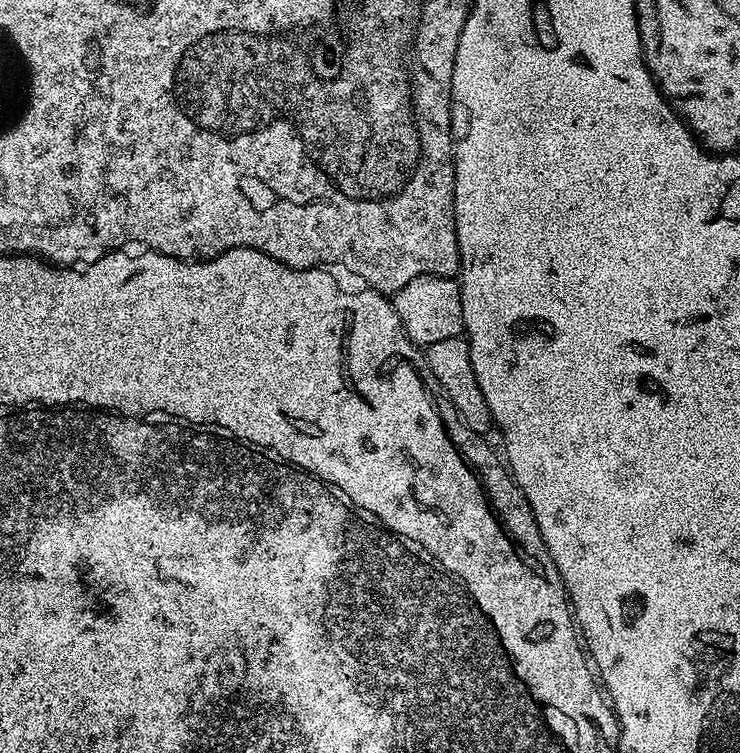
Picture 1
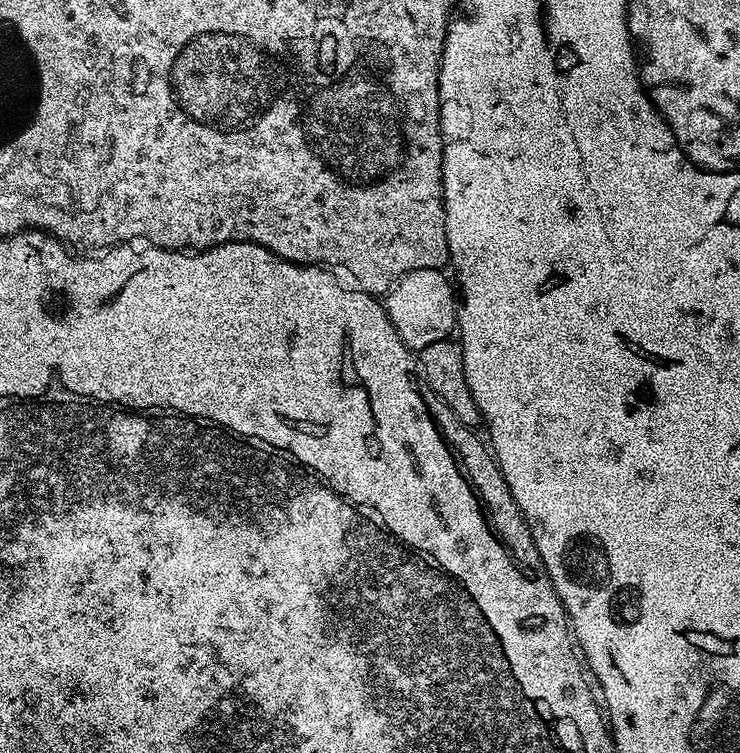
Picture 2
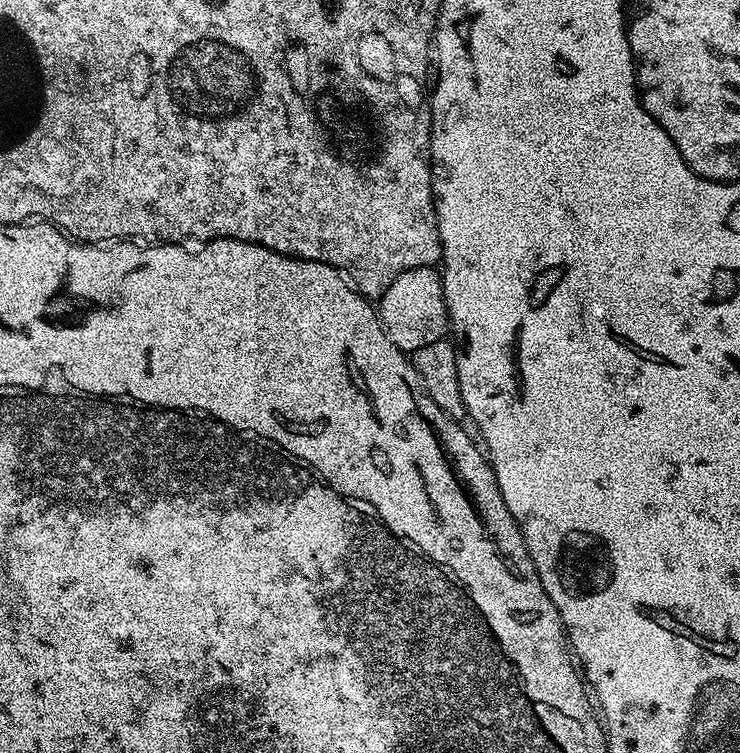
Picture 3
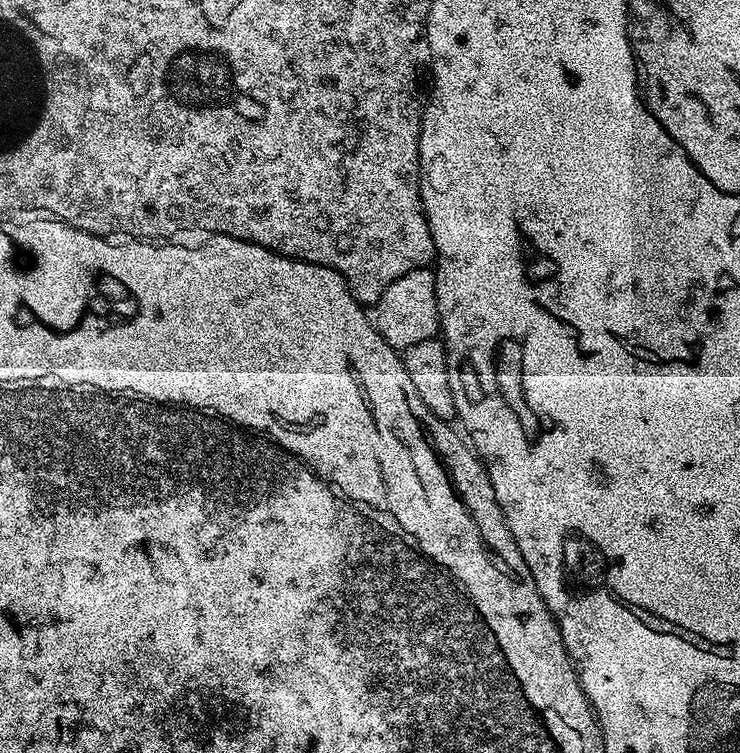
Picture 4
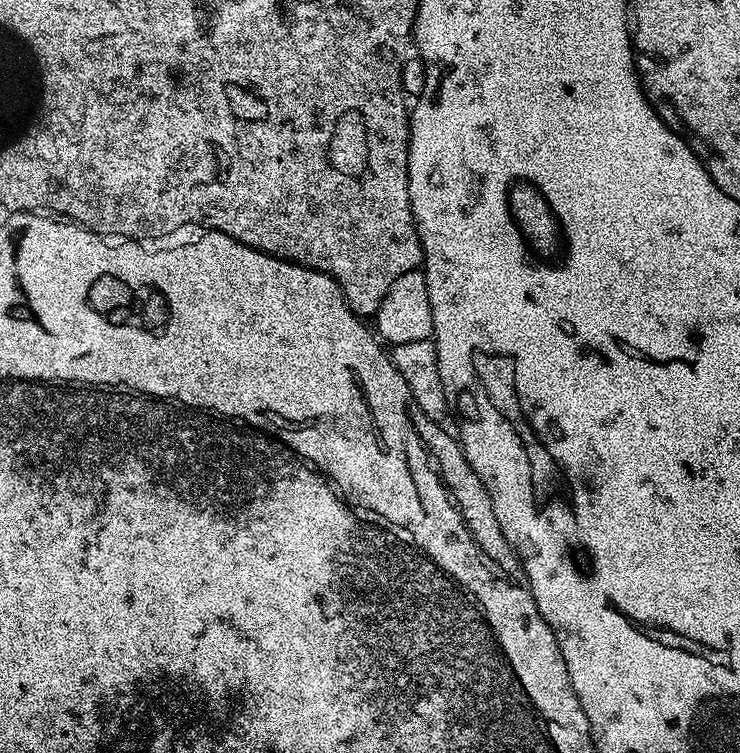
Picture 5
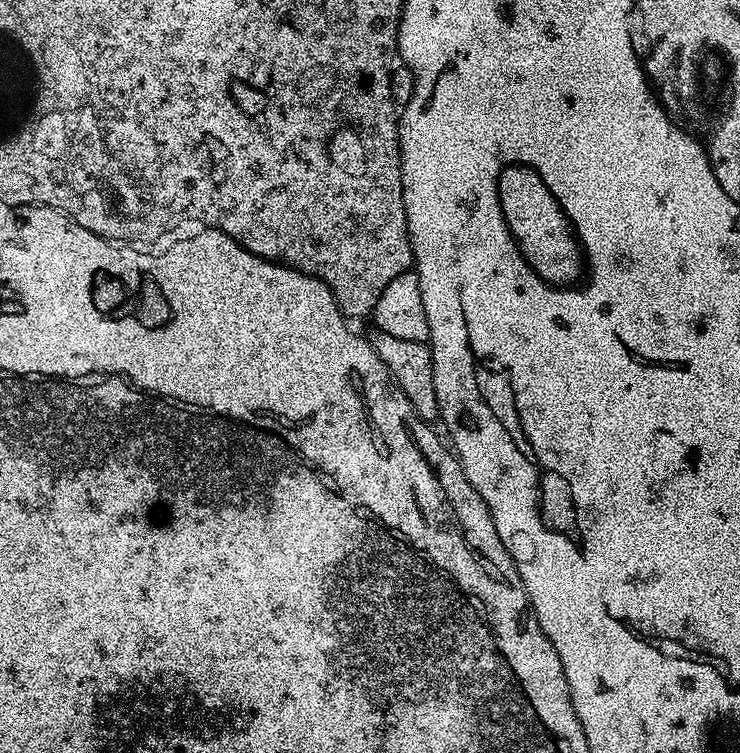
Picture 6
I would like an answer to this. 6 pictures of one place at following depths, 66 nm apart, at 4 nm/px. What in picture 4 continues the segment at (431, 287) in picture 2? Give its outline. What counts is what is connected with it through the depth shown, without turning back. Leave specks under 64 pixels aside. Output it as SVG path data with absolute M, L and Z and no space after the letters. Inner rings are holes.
M431 267L415 268L402 278L394 278L374 306L374 323L384 341L397 350L418 346L418 342L437 339L440 330L436 274Z

